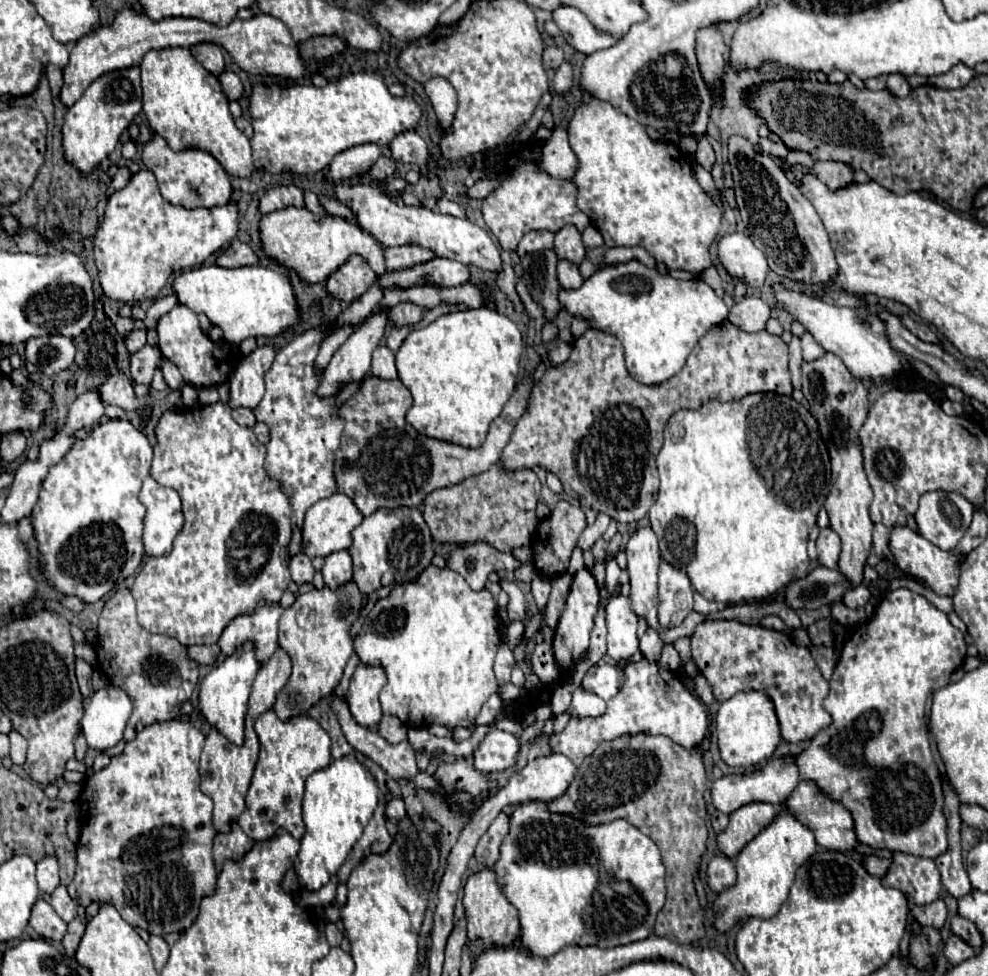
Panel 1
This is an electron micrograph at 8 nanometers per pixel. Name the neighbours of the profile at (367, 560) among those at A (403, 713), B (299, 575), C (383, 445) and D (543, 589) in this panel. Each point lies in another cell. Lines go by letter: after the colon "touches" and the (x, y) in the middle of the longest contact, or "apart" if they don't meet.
A: touches (422, 570)
B: apart
C: touches (392, 508)
D: apart

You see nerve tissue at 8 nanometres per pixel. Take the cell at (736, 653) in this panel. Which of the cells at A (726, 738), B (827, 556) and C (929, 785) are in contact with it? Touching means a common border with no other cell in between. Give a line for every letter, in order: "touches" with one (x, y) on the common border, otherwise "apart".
A: touches (768, 698)
B: apart
C: touches (826, 710)

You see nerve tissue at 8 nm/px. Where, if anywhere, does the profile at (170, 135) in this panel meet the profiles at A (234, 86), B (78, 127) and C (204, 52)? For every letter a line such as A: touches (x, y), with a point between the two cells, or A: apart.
A: touches (222, 89)
B: touches (140, 86)
C: touches (200, 63)

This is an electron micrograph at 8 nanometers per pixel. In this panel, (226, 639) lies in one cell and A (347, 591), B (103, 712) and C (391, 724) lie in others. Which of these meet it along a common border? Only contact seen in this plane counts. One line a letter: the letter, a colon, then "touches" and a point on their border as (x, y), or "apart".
A: touches (277, 628)
B: apart
C: apart

